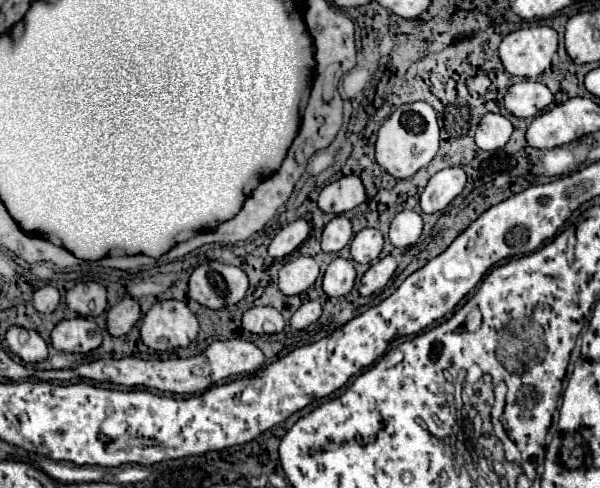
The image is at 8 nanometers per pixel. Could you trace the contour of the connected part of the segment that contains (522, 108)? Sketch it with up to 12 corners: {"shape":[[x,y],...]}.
{"shape":[[520,81],[504,95],[516,117],[534,117],[552,103],[544,83]]}

